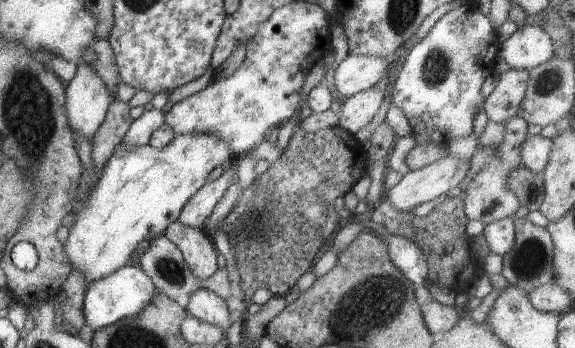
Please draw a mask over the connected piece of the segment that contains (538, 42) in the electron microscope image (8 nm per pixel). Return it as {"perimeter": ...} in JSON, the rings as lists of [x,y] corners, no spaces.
{"perimeter":[[[520,25],[509,38],[502,43],[497,43],[497,59],[502,59],[510,69],[529,71],[534,66],[546,62],[552,57],[553,42],[550,36],[538,25]]]}

